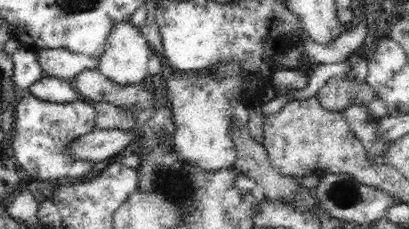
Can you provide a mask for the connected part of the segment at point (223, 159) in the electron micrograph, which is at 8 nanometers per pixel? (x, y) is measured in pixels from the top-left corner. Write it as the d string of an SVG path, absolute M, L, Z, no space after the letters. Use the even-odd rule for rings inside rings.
M233 65L228 66L227 76L209 76L199 77L196 73L172 72L167 79L167 96L171 100L171 109L173 109L174 123L176 131L174 132L173 151L179 161L190 162L193 166L203 169L206 173L217 172L217 170L225 168L233 168L237 160L236 148L233 139L230 137L231 119L234 116L231 113L231 106L228 99L231 96L241 96L241 102L245 100L245 90L249 81L243 80L239 82L233 73Z

